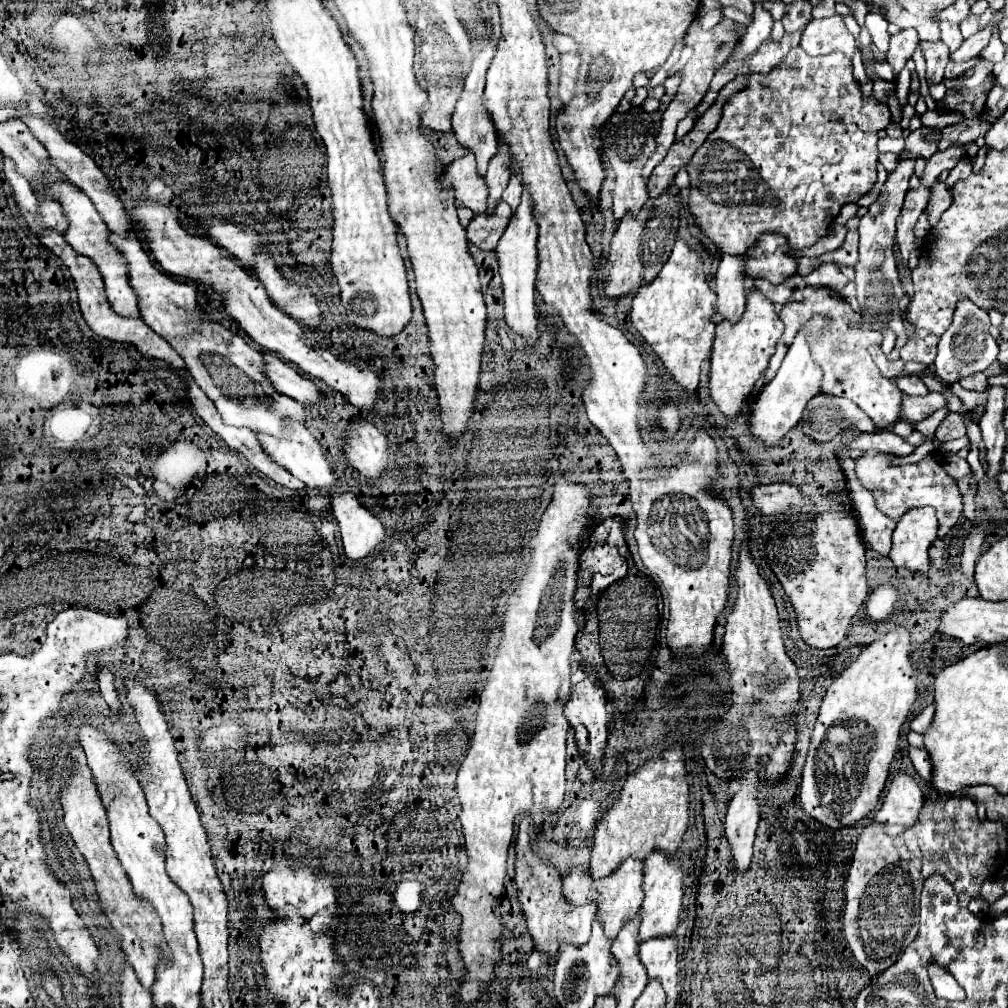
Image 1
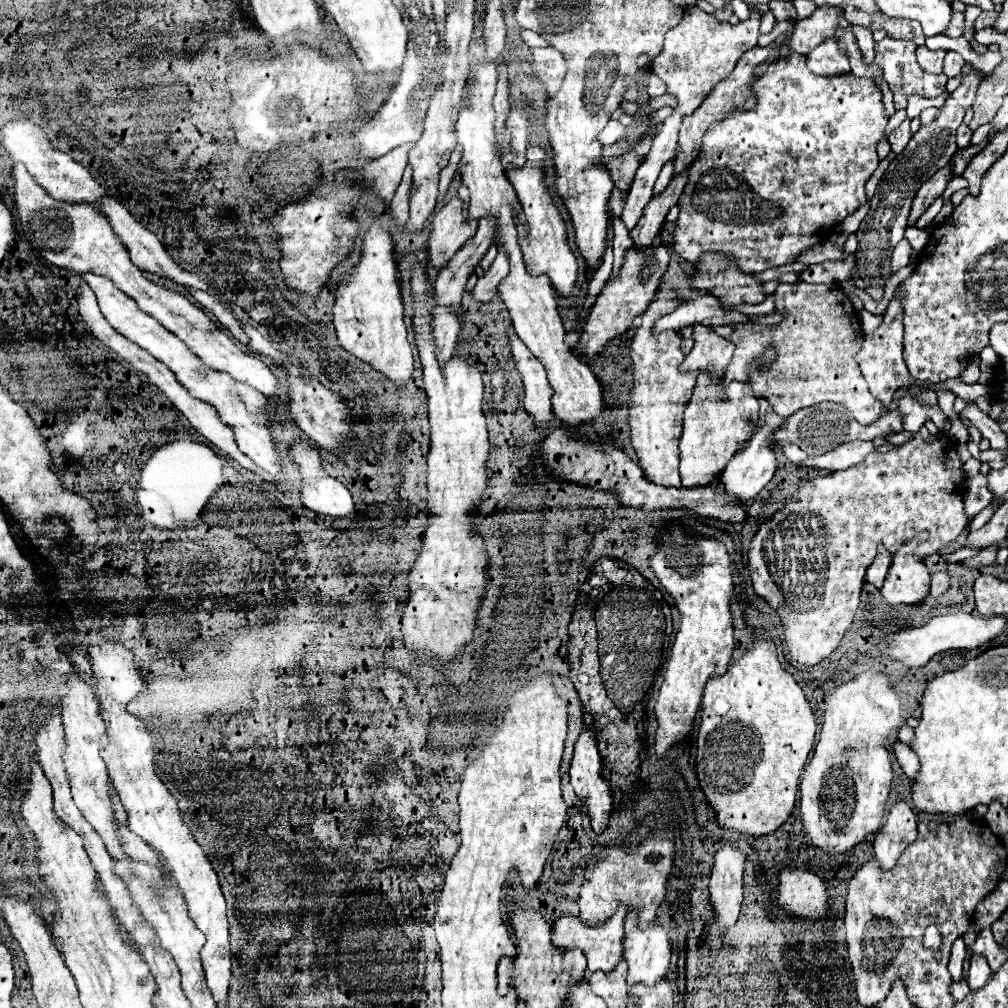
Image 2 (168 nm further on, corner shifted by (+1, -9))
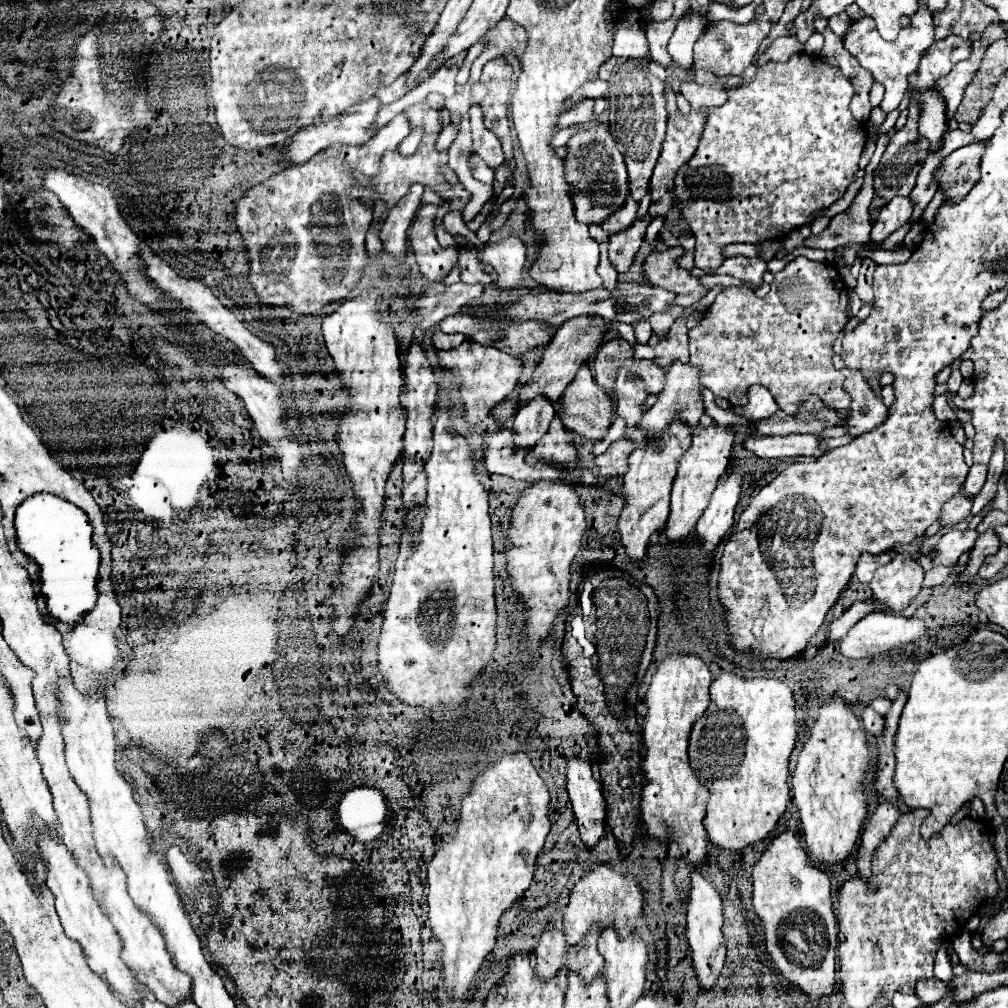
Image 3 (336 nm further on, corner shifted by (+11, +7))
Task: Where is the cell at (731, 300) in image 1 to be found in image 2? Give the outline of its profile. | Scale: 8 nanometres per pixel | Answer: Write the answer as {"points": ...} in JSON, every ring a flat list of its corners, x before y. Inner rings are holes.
{"points":[[695,326,693,340,695,346,683,362,683,372,711,370,715,374,723,374,735,348,731,340,719,336,711,326]]}

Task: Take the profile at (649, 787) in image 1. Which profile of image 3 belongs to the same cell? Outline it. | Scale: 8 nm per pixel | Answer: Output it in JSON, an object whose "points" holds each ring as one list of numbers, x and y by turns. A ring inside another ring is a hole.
{"points":[[597,866,591,874,581,878,571,890,569,904,563,916,563,932,567,936,567,944,577,946,593,924,599,930,613,926,621,938,629,936,635,930,641,906,643,906,643,892,631,880,627,880,621,874,611,874,609,866]]}

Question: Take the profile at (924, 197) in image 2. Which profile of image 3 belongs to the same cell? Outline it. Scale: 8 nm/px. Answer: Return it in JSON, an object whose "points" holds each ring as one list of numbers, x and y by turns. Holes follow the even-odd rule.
{"points":[[895,196,877,216,871,228,871,242,881,244,885,238,889,238,897,228,901,228,909,216,911,216,911,198,901,198]]}

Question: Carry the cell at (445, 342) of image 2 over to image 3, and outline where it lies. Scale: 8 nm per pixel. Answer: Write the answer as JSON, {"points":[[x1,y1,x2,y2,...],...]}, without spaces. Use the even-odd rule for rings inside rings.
{"points":[[411,346,405,362,405,394,401,396,401,406,407,410,407,428,403,434,403,488,401,488,401,498,403,498,403,512,405,516,409,514,409,508,413,504,425,504,425,460,429,458,431,446,433,446,433,414,435,414,435,394,437,394,437,384,435,384,435,370,429,366,427,354,421,346]]}

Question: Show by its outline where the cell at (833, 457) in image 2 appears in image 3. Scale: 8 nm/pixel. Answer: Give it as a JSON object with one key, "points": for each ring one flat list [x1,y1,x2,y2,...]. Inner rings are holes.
{"points":[[791,434,791,436,747,436,743,440,743,448,755,454,757,458,771,460,771,458,795,458,795,456,813,456,819,458,823,452,819,450,819,438,807,434]]}

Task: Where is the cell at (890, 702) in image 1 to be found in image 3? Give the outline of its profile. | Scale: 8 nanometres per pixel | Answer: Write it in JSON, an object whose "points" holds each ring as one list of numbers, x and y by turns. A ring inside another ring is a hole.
{"points":[[831,696,819,708,819,718,811,730,811,738,801,750,791,778,807,856,809,862,821,870,849,858,867,816,863,780,873,768,873,752,855,708,857,706,845,704,839,696]]}

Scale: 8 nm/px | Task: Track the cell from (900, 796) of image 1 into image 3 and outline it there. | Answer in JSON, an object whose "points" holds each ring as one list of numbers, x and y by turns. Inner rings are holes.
{"points":[[883,802,877,806,873,816,867,820,863,836,861,836,861,846,857,850,857,870,861,880,869,882,871,878,871,860,879,844,889,836,893,824,899,820,901,812,897,806,891,802]]}

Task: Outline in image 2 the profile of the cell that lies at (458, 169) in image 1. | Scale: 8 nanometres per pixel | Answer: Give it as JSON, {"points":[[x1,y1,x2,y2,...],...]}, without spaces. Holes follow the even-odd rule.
{"points":[[453,196,433,216,429,258,435,266,445,264,445,260,449,260,477,232,477,220,465,216,463,206,465,202,459,196]]}

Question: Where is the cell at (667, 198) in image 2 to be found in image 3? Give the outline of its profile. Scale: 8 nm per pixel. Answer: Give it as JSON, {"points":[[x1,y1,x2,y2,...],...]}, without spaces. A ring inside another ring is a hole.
{"points":[[649,216,645,220,637,220,629,230,609,238,609,262,619,274,629,270,639,246,643,244,647,226,649,226]]}

